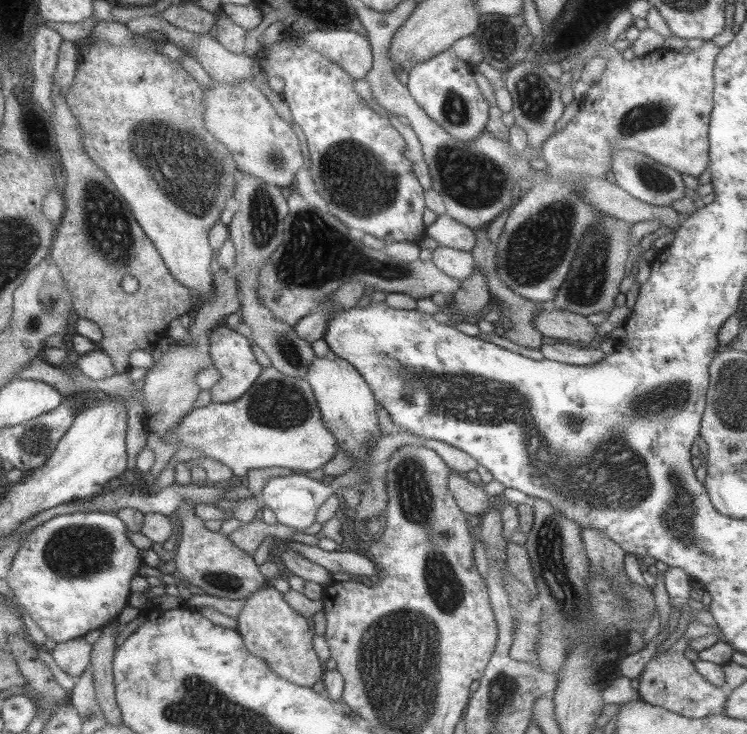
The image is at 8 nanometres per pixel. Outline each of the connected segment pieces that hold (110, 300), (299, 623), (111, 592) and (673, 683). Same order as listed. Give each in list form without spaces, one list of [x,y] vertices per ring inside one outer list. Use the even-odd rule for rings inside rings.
[[[53,80],[53,99],[55,109],[52,120],[56,130],[56,144],[60,148],[61,160],[66,170],[66,187],[62,192],[65,209],[57,222],[56,238],[52,244],[50,256],[56,261],[73,298],[73,307],[79,318],[91,320],[98,324],[103,332],[103,339],[99,342],[103,350],[114,361],[116,374],[127,373],[131,367],[129,356],[133,350],[151,349],[164,336],[169,323],[177,316],[186,314],[191,308],[196,308],[199,302],[194,291],[184,286],[172,276],[167,264],[154,246],[154,243],[144,234],[133,212],[123,196],[113,186],[106,173],[92,162],[81,143],[81,130],[77,120],[69,110],[63,87]],[[130,274],[139,282],[138,289],[130,294],[121,287],[121,280]]]
[[[270,584],[264,588],[260,588],[252,596],[249,596],[244,608],[238,615],[236,630],[244,639],[244,644],[248,652],[264,660],[277,675],[294,684],[299,684],[303,687],[312,687],[318,680],[323,678],[326,668],[324,662],[320,661],[320,658],[318,658],[312,647],[312,636],[314,636],[315,631],[314,629],[310,629],[310,619],[294,611],[291,605],[284,601],[282,596],[283,593],[276,590]]]
[[[76,512],[54,516],[42,526],[36,526],[19,542],[6,578],[16,600],[37,622],[47,638],[57,643],[82,637],[90,630],[102,628],[116,618],[127,605],[130,581],[138,575],[143,563],[139,551],[126,536],[126,525],[117,514],[106,512]]]
[[[681,637],[669,650],[651,658],[641,672],[638,690],[640,699],[685,717],[702,718],[722,714],[729,699],[729,691],[708,682],[697,671],[695,664],[685,658],[684,652],[690,640],[688,637]]]

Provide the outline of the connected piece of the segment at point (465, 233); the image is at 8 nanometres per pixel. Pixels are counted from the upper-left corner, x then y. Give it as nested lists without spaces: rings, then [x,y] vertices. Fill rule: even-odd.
[[[448,214],[437,215],[437,219],[425,228],[425,236],[434,238],[439,245],[470,252],[477,239],[473,229]]]

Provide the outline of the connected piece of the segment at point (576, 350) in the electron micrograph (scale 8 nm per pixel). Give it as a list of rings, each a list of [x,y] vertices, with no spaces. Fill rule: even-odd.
[[[558,342],[556,344],[543,344],[541,352],[548,360],[584,367],[604,360],[607,355],[607,347],[601,343],[577,347]]]

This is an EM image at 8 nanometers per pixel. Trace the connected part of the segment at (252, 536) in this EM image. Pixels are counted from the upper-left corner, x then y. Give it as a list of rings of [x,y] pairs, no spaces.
[[[256,518],[254,523],[230,533],[229,539],[238,548],[241,548],[250,556],[254,556],[256,549],[261,546],[261,542],[266,536],[274,536],[279,542],[282,542],[284,536],[292,536],[296,529],[282,523],[266,524]]]

